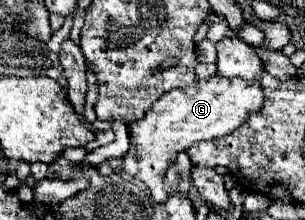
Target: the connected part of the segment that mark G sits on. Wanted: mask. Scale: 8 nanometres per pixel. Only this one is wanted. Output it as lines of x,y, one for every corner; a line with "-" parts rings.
219,71
215,77
197,79
197,87
179,87
167,91
153,103
149,111
145,111
143,119
129,123
131,147
123,157
121,169
125,173
133,173
135,179
143,181
149,187
153,201
161,203
167,199
167,193
163,189
163,175
177,159
177,153
187,151
197,141
229,135
239,125
243,125
251,113
261,109
263,101
265,93
259,79
253,83
237,77
227,79
221,77

